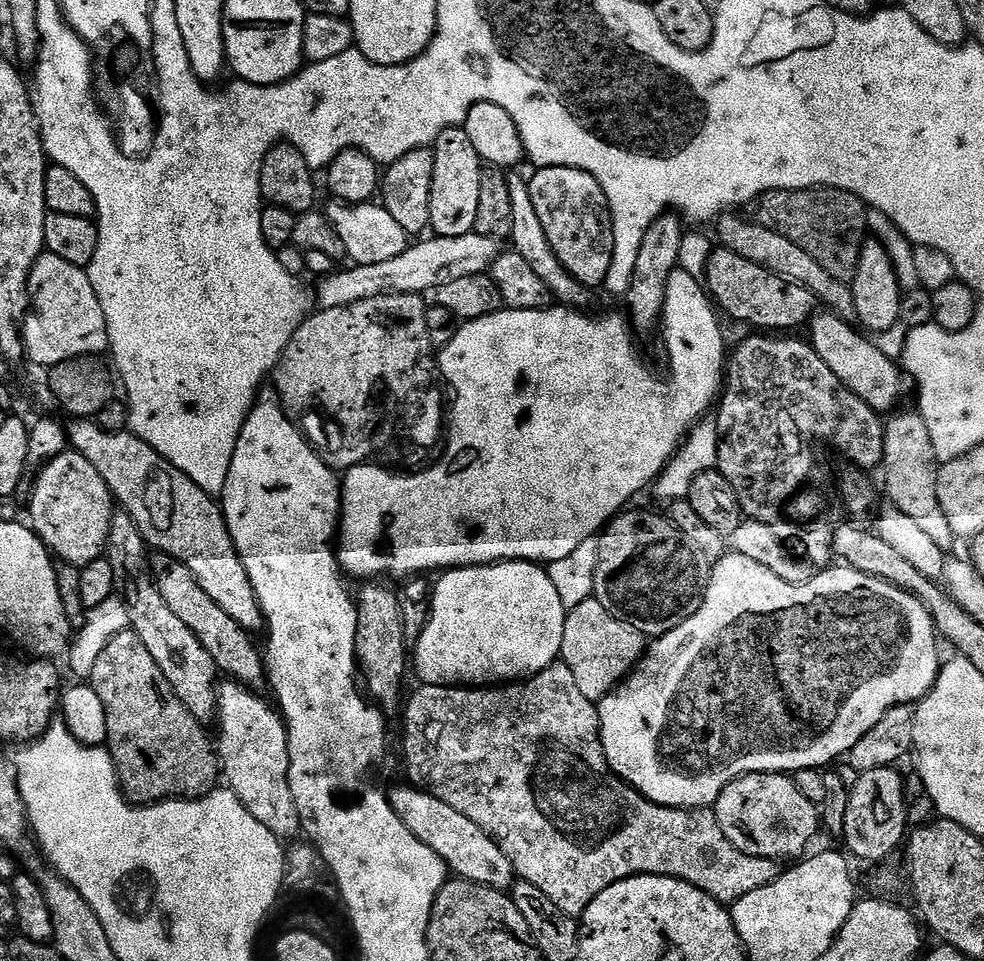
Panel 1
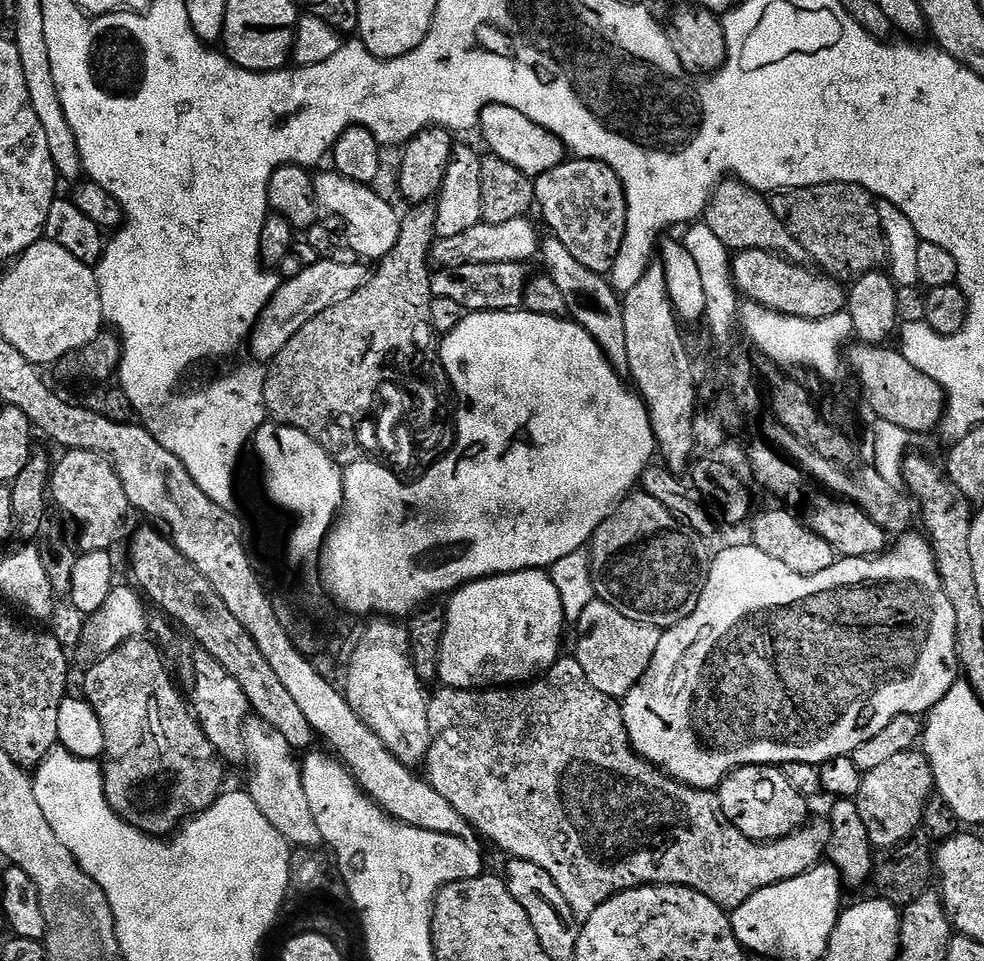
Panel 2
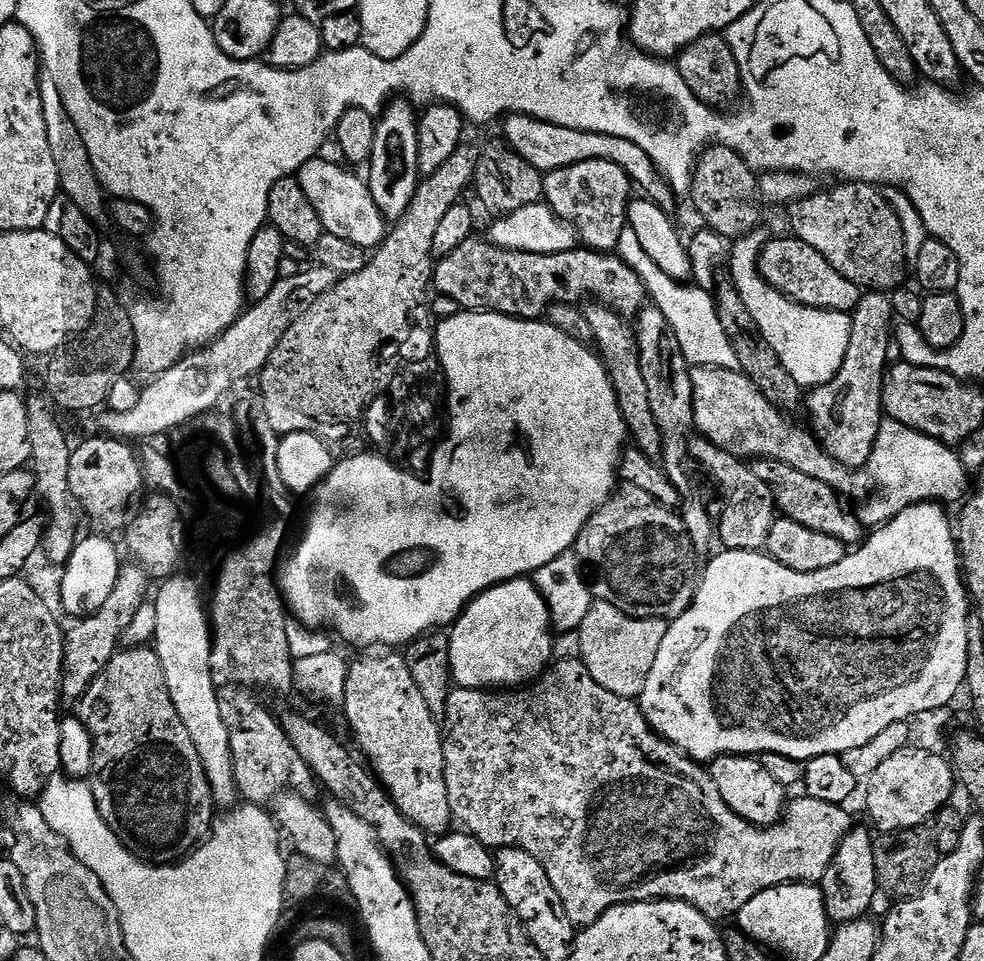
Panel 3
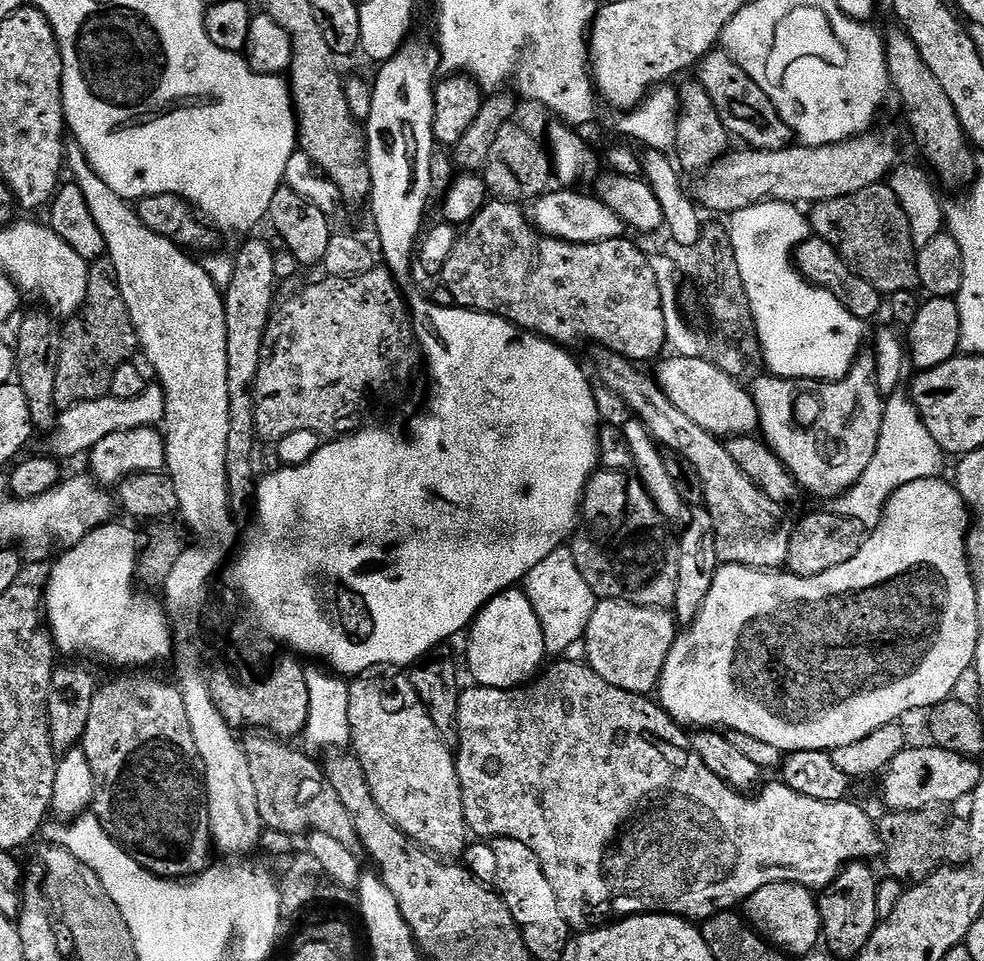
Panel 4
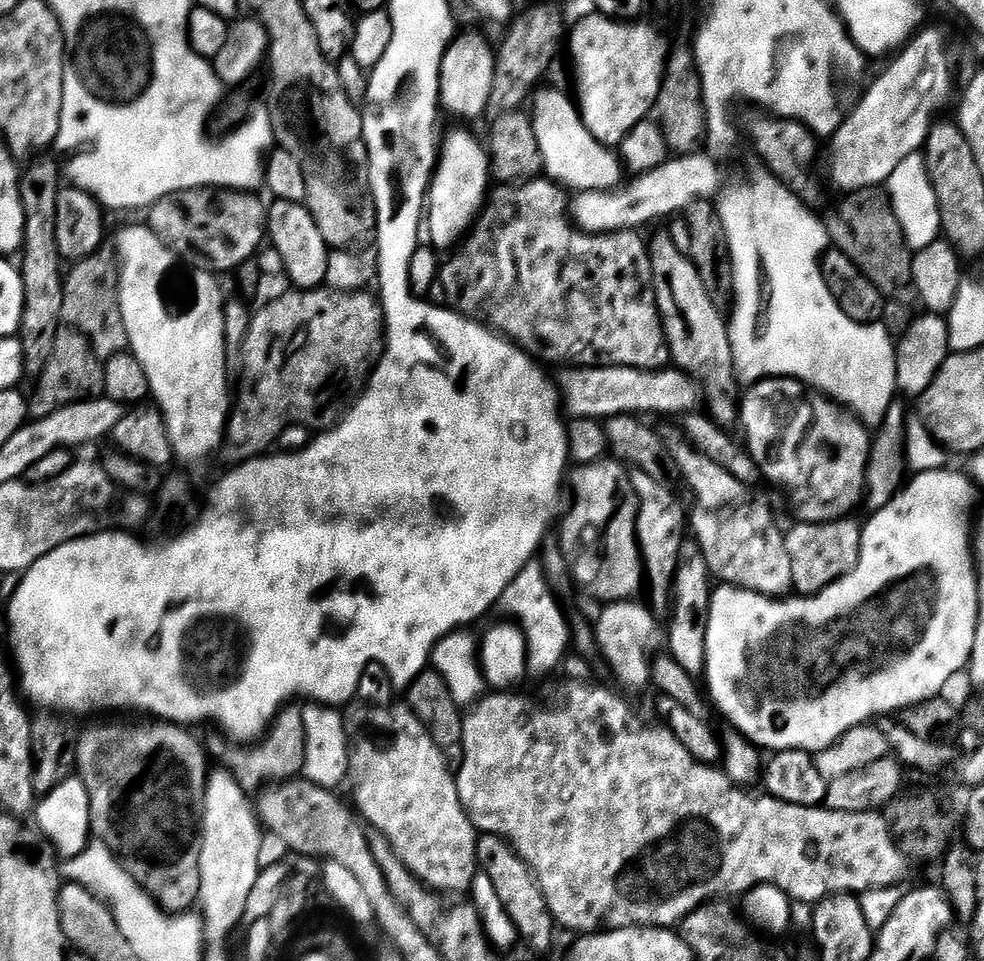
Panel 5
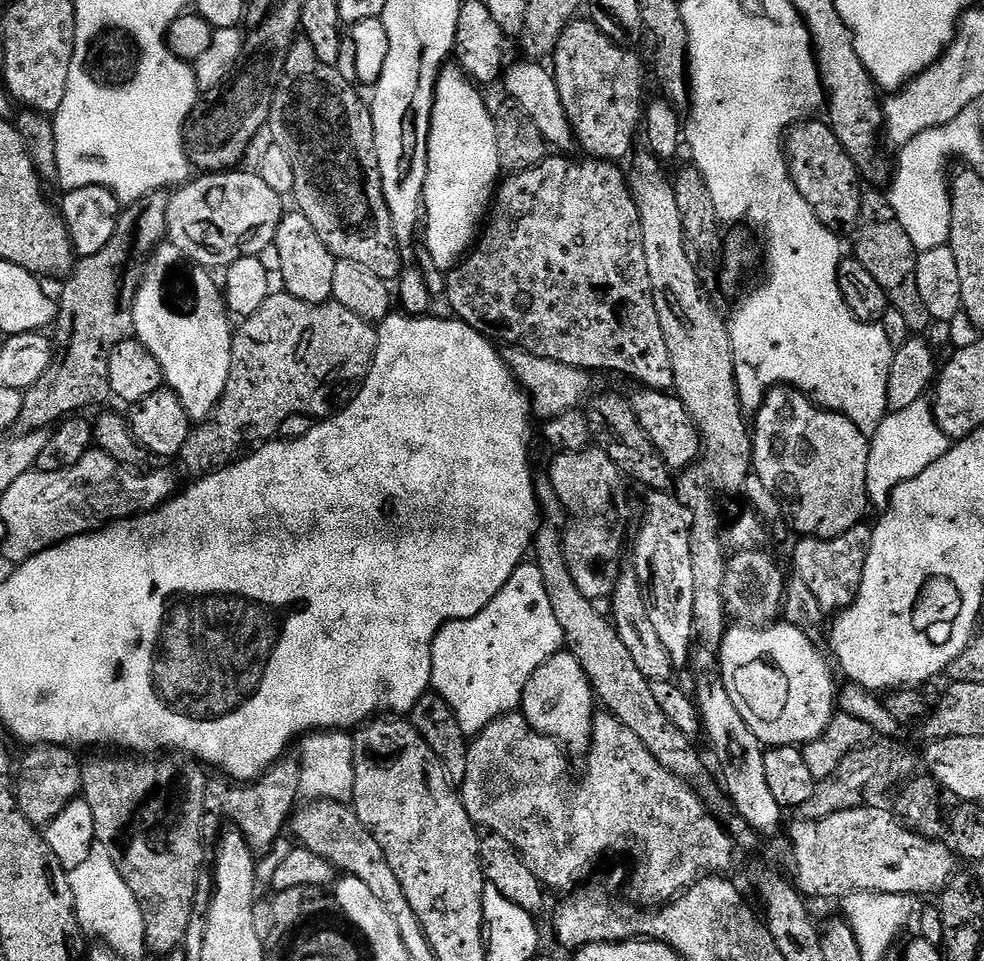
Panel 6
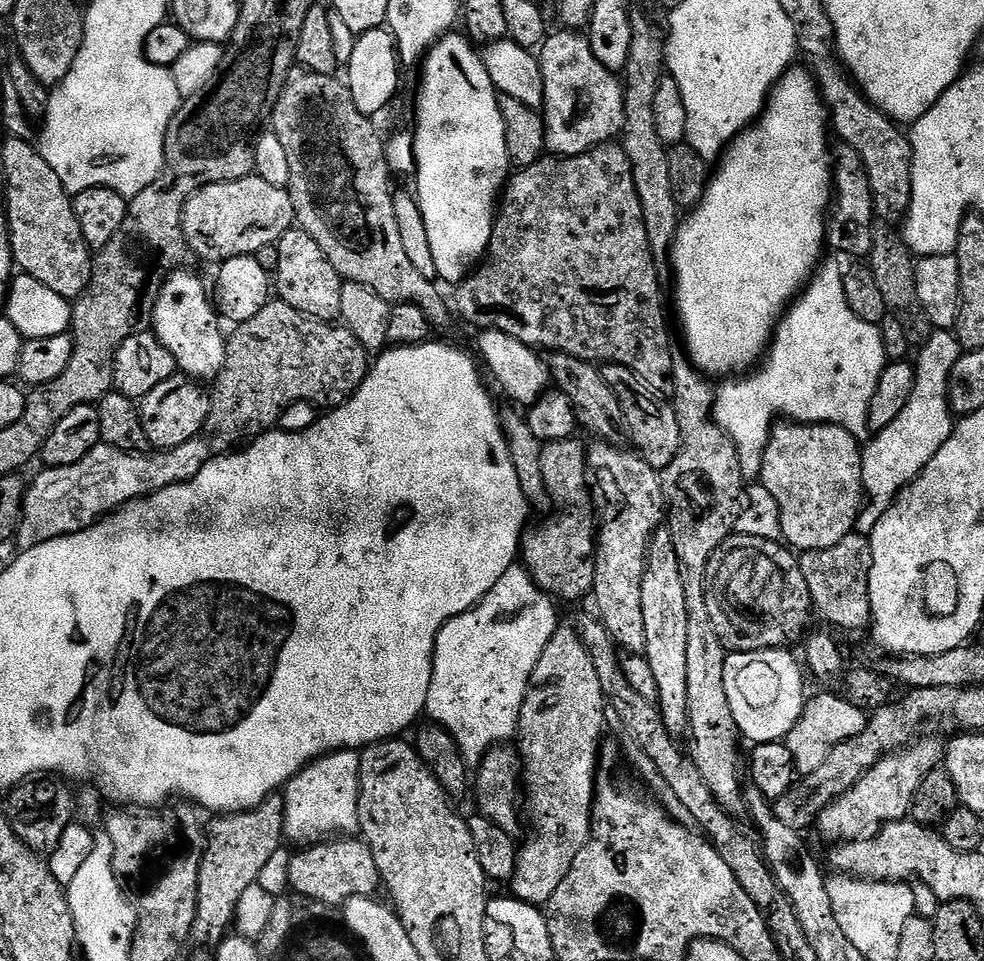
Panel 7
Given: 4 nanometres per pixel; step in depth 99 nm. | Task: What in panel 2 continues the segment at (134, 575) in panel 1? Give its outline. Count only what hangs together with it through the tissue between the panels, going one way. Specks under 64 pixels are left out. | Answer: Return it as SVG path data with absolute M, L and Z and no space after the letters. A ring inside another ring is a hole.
M192 642L187 643L180 643L176 650L176 662L180 670L178 680L186 689L186 699L196 719L200 721L206 738L210 738L214 750L225 765L243 765L246 760L244 726L250 719L246 694L242 691L242 686L238 686L237 680L220 663L214 662L214 658L210 658L204 648Z

